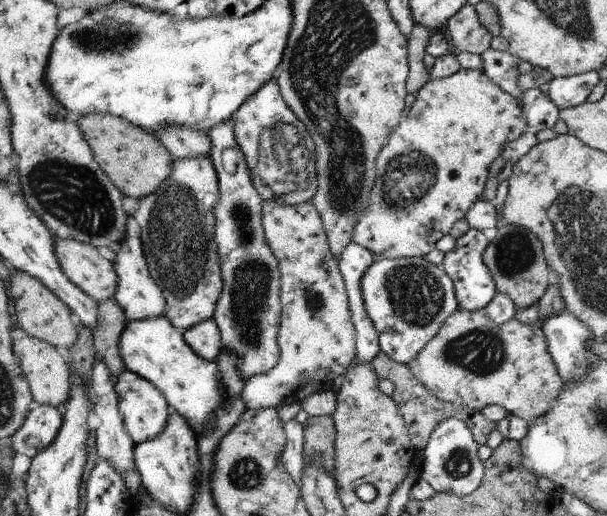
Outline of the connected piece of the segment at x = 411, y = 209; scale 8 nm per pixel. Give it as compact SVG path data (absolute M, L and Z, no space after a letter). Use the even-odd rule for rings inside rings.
M462 68L450 78L427 79L420 85L407 117L387 142L387 151L379 155L379 183L375 183L370 206L363 211L359 227L354 229L354 242L367 247L379 261L397 257L425 258L455 222L463 219L470 207L481 200L485 181L489 179L489 165L502 155L511 137L521 138L526 133L527 126L522 105L482 70Z

